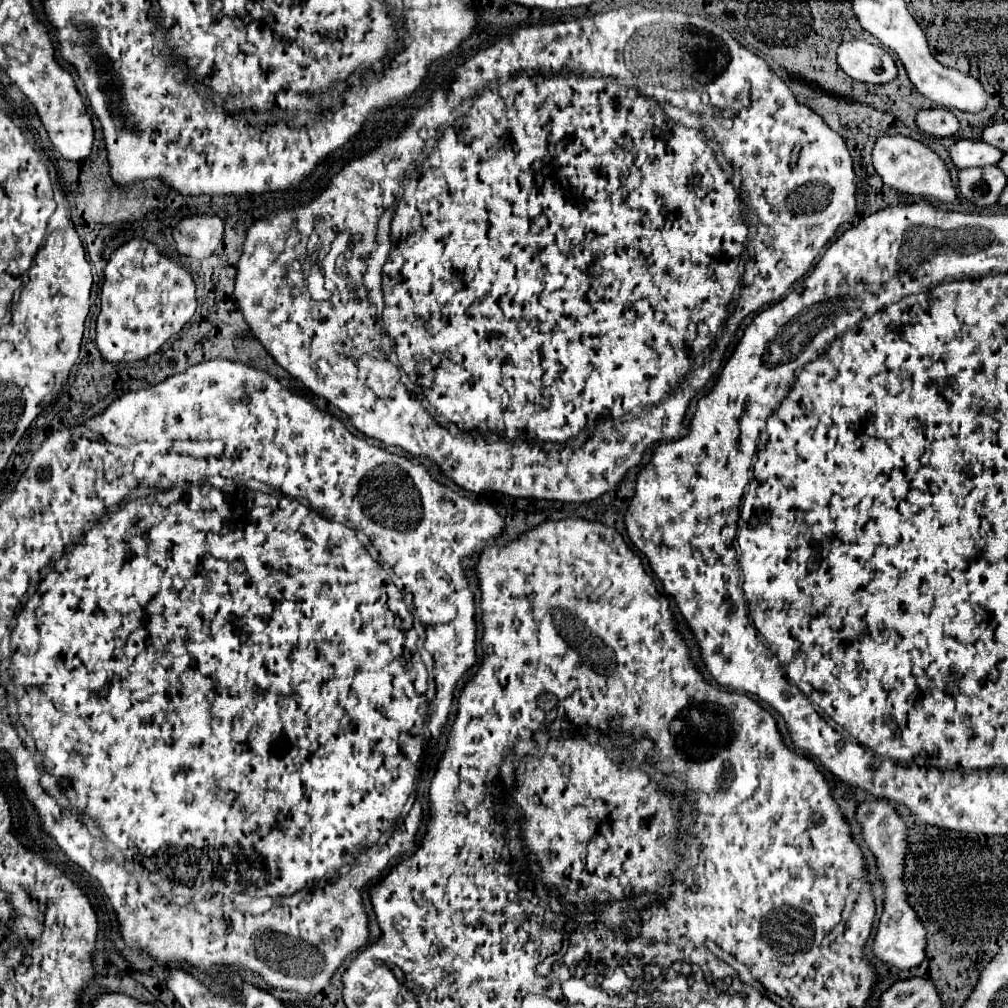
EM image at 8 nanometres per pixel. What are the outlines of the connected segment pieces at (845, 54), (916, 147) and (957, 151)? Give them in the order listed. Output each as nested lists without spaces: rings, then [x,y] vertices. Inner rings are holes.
[[[861,39],[843,41],[837,49],[837,63],[849,77],[863,83],[889,83],[897,77],[891,55],[883,47]]]
[[[903,135],[881,137],[873,147],[871,161],[873,161],[877,175],[883,179],[883,183],[893,187],[899,193],[921,195],[921,197],[937,199],[943,203],[953,203],[957,197],[951,177],[949,177],[949,171],[947,171],[945,163],[941,161],[941,157],[915,139],[909,139]]]
[[[957,141],[953,143],[953,147],[949,149],[951,161],[955,163],[957,169],[967,169],[967,167],[987,167],[987,165],[995,165],[1001,157],[1003,151],[983,143],[983,141]]]

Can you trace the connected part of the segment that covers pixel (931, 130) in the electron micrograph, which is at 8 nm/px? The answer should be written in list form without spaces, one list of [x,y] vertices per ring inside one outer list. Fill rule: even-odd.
[[[923,109],[915,115],[915,125],[935,137],[951,137],[959,131],[959,121],[949,109]]]

